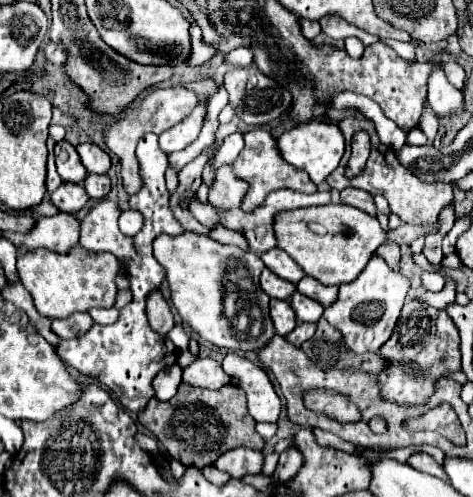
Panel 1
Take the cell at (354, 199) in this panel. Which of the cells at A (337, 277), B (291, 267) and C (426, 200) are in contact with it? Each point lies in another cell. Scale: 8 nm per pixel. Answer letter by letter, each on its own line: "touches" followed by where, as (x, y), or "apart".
A: touches (359, 208)
B: apart
C: touches (358, 188)

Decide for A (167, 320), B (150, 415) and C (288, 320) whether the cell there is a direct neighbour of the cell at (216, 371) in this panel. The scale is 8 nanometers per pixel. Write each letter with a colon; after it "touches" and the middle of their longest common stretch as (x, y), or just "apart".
A: apart
B: touches (203, 387)
C: apart

